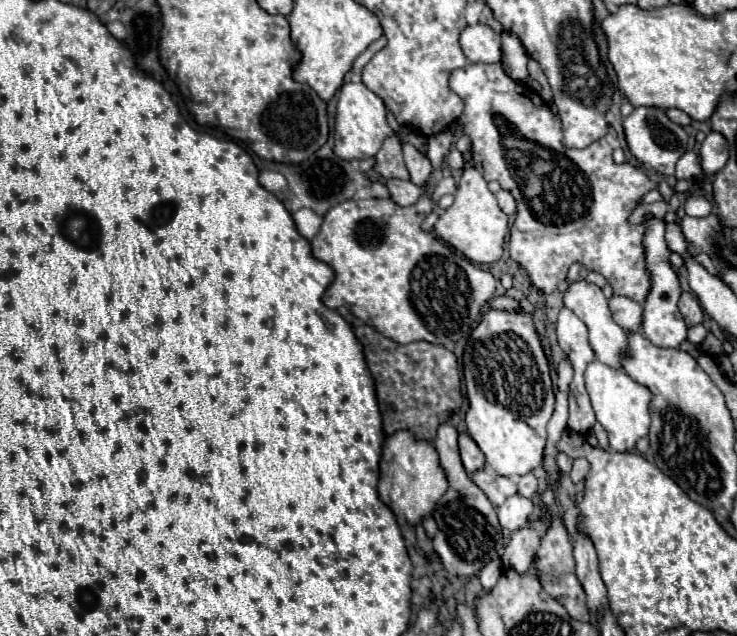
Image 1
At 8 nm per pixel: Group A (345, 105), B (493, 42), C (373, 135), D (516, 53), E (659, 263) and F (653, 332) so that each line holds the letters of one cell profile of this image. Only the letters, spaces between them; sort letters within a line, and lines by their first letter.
A C
B
D
E F

